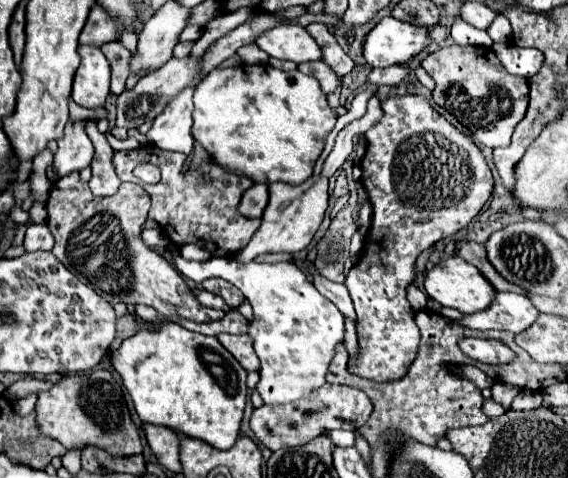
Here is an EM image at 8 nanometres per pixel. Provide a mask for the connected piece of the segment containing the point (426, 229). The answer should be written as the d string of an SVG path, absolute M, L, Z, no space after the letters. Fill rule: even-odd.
M413 93L387 97L381 101L381 109L381 121L365 133L367 151L361 159L361 183L367 189L373 207L371 227L367 231L367 239L363 241L363 255L351 267L345 279L357 313L355 329L359 341L357 357L349 359L347 369L349 373L371 381L395 381L407 375L419 351L421 335L415 327L415 313L405 297L407 287L417 277L415 261L421 251L445 237L455 235L471 223L471 219L483 209L493 193L493 175L485 155L473 143L473 139L453 127L441 113L437 113L425 97Z

